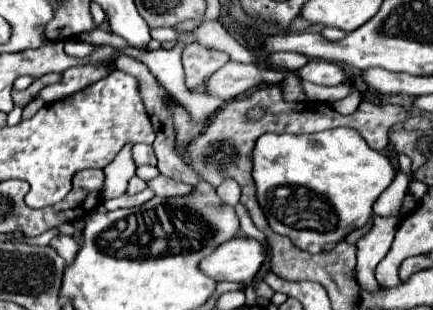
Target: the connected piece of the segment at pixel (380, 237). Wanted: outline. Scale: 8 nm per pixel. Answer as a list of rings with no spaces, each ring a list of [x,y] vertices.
[[[374,218],[372,228],[356,242],[356,248],[358,248],[356,278],[366,292],[380,290],[374,278],[374,268],[390,250],[396,230],[398,230],[398,218]]]

